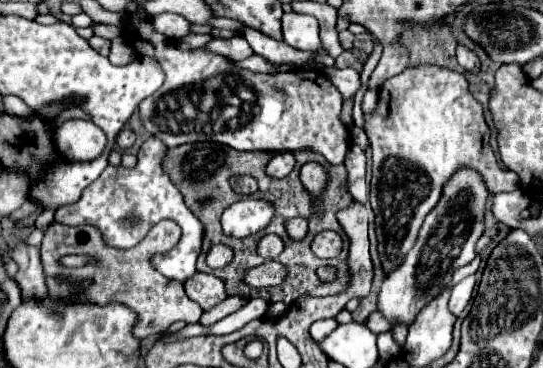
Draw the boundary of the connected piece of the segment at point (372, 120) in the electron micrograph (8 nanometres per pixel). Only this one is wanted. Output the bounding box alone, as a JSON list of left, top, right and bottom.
[363,65,519,273]

